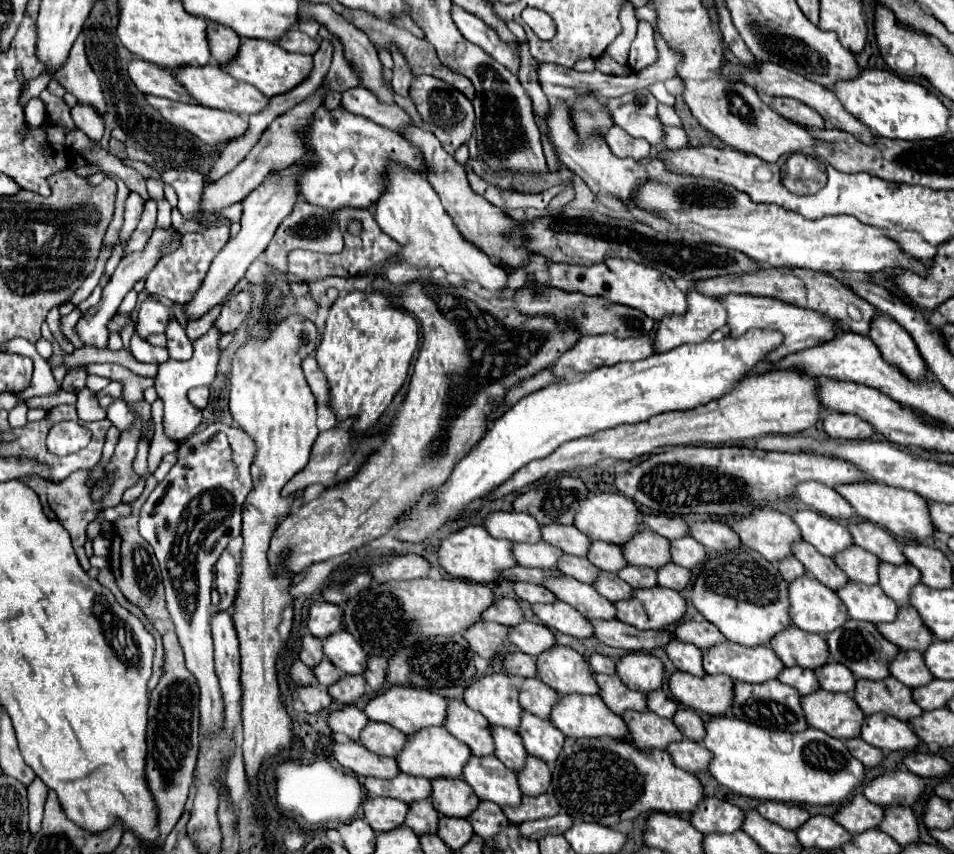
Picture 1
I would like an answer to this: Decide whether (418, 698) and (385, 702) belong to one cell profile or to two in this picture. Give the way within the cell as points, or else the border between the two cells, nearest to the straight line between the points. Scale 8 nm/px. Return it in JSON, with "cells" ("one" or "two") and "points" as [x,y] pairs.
{"cells":"one","points":[[402,706]]}

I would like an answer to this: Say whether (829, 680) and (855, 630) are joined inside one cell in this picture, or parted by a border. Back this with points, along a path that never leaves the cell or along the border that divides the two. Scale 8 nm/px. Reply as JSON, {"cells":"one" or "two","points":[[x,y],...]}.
{"cells":"two","points":[[830,661],[841,663],[842,665],[848,667],[848,669],[850,669],[850,671],[856,676],[857,680]]}

